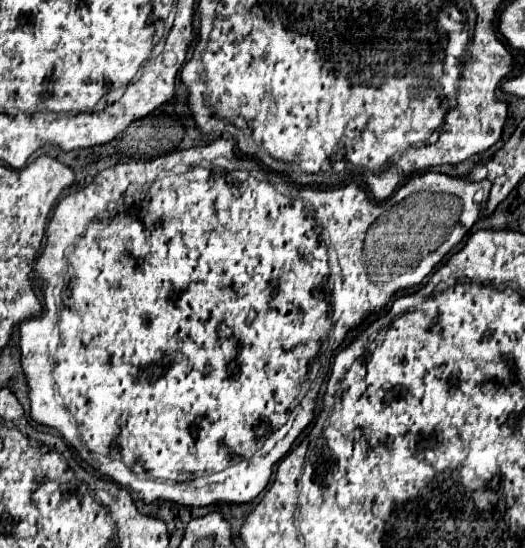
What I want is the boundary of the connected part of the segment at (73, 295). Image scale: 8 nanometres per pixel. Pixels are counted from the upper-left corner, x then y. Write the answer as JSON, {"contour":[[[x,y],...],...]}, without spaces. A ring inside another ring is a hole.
{"contour":[[[220,138],[220,139],[218,139],[218,140],[215,140],[215,141],[213,141],[213,142],[212,142],[212,143],[210,143],[210,144],[208,144],[208,145],[206,145],[206,146],[202,146],[202,147],[192,147],[192,148],[189,148],[189,149],[185,149],[185,150],[183,150],[183,151],[174,151],[174,152],[172,152],[172,153],[167,153],[167,154],[164,154],[164,155],[161,155],[161,156],[158,156],[158,157],[157,157],[157,159],[151,159],[151,160],[148,160],[148,161],[129,161],[129,162],[127,162],[127,163],[118,163],[118,164],[117,164],[117,165],[115,165],[115,166],[113,166],[113,167],[111,167],[111,168],[107,168],[107,169],[105,169],[105,171],[101,171],[101,173],[99,173],[99,175],[97,175],[97,177],[95,177],[95,179],[93,179],[93,183],[91,183],[91,185],[87,185],[87,187],[85,187],[85,189],[81,189],[81,191],[77,191],[77,193],[71,193],[71,195],[67,195],[67,197],[63,197],[63,199],[61,199],[61,201],[59,201],[59,203],[57,203],[57,207],[55,207],[55,215],[53,215],[53,219],[51,219],[51,223],[49,223],[49,239],[53,239],[53,241],[57,241],[57,243],[53,243],[53,241],[49,241],[49,243],[47,243],[47,245],[49,245],[49,247],[45,247],[45,251],[43,251],[43,255],[41,255],[41,259],[39,259],[39,261],[37,261],[37,265],[35,265],[35,269],[37,269],[37,275],[39,275],[39,277],[41,277],[41,281],[43,281],[43,288],[41,288],[41,289],[42,289],[42,290],[43,290],[43,309],[45,309],[45,313],[43,313],[43,315],[41,315],[41,317],[33,317],[33,319],[27,319],[27,321],[23,321],[23,323],[21,323],[21,329],[19,329],[19,331],[21,331],[21,343],[19,343],[19,345],[21,345],[21,365],[23,365],[23,371],[25,371],[25,375],[27,375],[27,385],[29,385],[29,399],[31,399],[31,417],[33,417],[33,419],[35,419],[35,421],[37,421],[37,423],[43,423],[43,425],[49,425],[49,427],[55,427],[55,429],[59,429],[59,431],[61,431],[61,435],[63,435],[63,437],[65,437],[65,439],[67,439],[67,441],[69,441],[69,443],[71,443],[71,445],[73,445],[73,447],[75,447],[75,449],[77,449],[77,451],[79,451],[79,455],[81,455],[81,457],[83,457],[83,459],[85,459],[85,457],[91,457],[91,453],[89,453],[89,451],[95,451],[95,453],[109,453],[109,457],[107,457],[107,461],[109,461],[109,467],[113,467],[113,479],[115,479],[115,481],[117,481],[117,483],[119,483],[119,485],[123,485],[123,487],[131,487],[131,489],[133,489],[133,491],[137,491],[137,493],[139,493],[139,495],[141,495],[141,497],[143,497],[143,501],[147,501],[147,503],[151,503],[151,501],[157,501],[157,499],[167,499],[167,501],[175,501],[175,503],[181,503],[181,505],[189,505],[189,507],[199,507],[199,505],[211,505],[211,503],[237,503],[237,504],[240,504],[240,503],[248,503],[248,502],[251,502],[251,501],[253,501],[253,500],[254,500],[254,499],[255,499],[255,498],[256,498],[256,497],[257,497],[257,496],[258,496],[258,495],[259,495],[259,494],[260,494],[260,493],[261,493],[261,491],[263,491],[263,489],[265,489],[265,487],[267,487],[267,483],[269,483],[269,479],[271,479],[271,471],[273,471],[273,465],[275,465],[275,463],[277,463],[277,461],[279,461],[279,459],[281,459],[281,457],[283,457],[283,455],[285,455],[285,453],[287,453],[287,451],[289,451],[289,449],[291,449],[291,445],[293,445],[293,443],[295,443],[295,439],[297,439],[297,437],[299,437],[299,433],[301,433],[301,431],[303,431],[303,429],[305,429],[305,427],[307,427],[307,425],[309,425],[309,423],[311,423],[311,419],[313,419],[313,409],[315,409],[315,397],[317,397],[317,391],[319,391],[319,385],[315,385],[315,387],[313,387],[313,389],[311,389],[311,391],[309,391],[309,385],[311,385],[311,381],[313,381],[313,379],[316,379],[316,378],[317,378],[317,377],[318,377],[318,374],[319,374],[319,371],[320,371],[320,365],[321,365],[321,355],[322,355],[322,354],[323,354],[323,353],[324,353],[324,352],[325,352],[325,350],[326,350],[326,348],[327,348],[327,343],[328,343],[328,334],[327,334],[327,333],[329,333],[329,331],[317,331],[317,327],[333,327],[333,323],[331,323],[331,319],[329,319],[329,315],[331,315],[331,313],[333,313],[333,315],[335,315],[335,313],[337,313],[337,319],[365,319],[365,315],[367,315],[367,313],[371,313],[371,311],[373,311],[373,313],[375,313],[375,311],[379,311],[379,309],[383,309],[383,307],[385,307],[385,305],[387,305],[387,301],[389,301],[389,299],[391,299],[391,295],[393,295],[393,293],[395,293],[395,291],[399,291],[399,289],[407,289],[407,287],[413,287],[413,285],[419,285],[419,283],[421,283],[421,281],[423,281],[423,279],[425,279],[425,277],[427,277],[427,275],[429,275],[429,273],[431,273],[431,271],[433,271],[433,269],[435,269],[435,267],[437,267],[437,265],[439,265],[439,263],[441,263],[441,261],[443,261],[443,259],[445,259],[445,257],[447,257],[447,253],[449,253],[449,251],[451,251],[451,249],[453,249],[453,247],[455,247],[455,245],[457,245],[457,243],[459,243],[459,241],[461,241],[461,239],[463,239],[463,237],[465,237],[465,235],[467,235],[467,233],[469,233],[469,229],[471,229],[471,227],[473,227],[473,225],[475,225],[475,223],[477,223],[477,221],[479,221],[479,219],[481,219],[481,201],[483,201],[483,209],[485,209],[485,207],[487,207],[487,199],[489,199],[489,191],[491,191],[491,181],[487,181],[487,179],[483,179],[483,181],[467,181],[467,179],[461,179],[461,177],[451,177],[451,175],[445,175],[445,173],[433,173],[433,171],[429,171],[429,173],[423,173],[423,175],[413,175],[413,177],[411,177],[411,179],[409,179],[409,181],[407,181],[407,183],[405,183],[405,185],[401,185],[401,187],[399,187],[399,189],[397,189],[397,191],[395,191],[395,193],[393,193],[393,195],[391,195],[391,199],[387,199],[387,201],[383,201],[383,203],[373,203],[373,201],[371,201],[371,199],[369,199],[369,197],[367,197],[367,193],[363,193],[363,191],[361,191],[361,189],[359,189],[359,187],[357,187],[357,185],[355,185],[355,183],[351,183],[351,185],[347,185],[347,187],[339,187],[339,189],[327,189],[327,191],[317,191],[317,189],[309,189],[309,187],[295,187],[295,185],[291,185],[291,183],[287,183],[287,181],[283,181],[283,179],[281,179],[281,175],[277,175],[277,173],[271,173],[271,171],[269,171],[269,169],[267,169],[267,167],[265,167],[265,169],[263,169],[263,167],[261,167],[261,169],[259,169],[259,163],[255,163],[255,161],[251,161],[251,159],[237,159],[237,157],[235,157],[235,154],[234,154],[234,151],[233,151],[233,147],[234,147],[234,143],[233,143],[233,142],[232,142],[232,141],[231,141],[231,140],[226,140],[226,139],[223,139],[223,138]],[[101,213],[105,213],[105,215],[107,215],[107,217],[105,217],[105,219],[97,219],[97,217],[99,217],[99,215],[101,215]],[[331,257],[337,257],[337,259],[339,259],[339,267],[341,267],[341,277],[339,277],[339,281],[335,281],[335,289],[333,289],[333,279],[335,279],[335,275],[333,275],[333,267],[331,267]],[[287,417],[289,417],[289,423],[287,423],[287,425],[289,425],[289,431],[287,431],[287,433],[285,433],[285,435],[283,435],[283,433],[279,433],[279,435],[277,435],[277,443],[275,443],[275,445],[273,445],[273,449],[271,449],[271,451],[269,451],[269,453],[265,453],[265,455],[261,455],[261,457],[255,457],[255,459],[249,459],[249,457],[251,457],[251,455],[253,455],[253,453],[255,453],[255,451],[257,451],[257,449],[259,449],[259,447],[261,447],[261,443],[263,443],[263,439],[265,439],[265,437],[267,437],[267,435],[269,435],[269,433],[271,433],[271,431],[275,431],[275,429],[277,429],[277,427],[281,427],[281,425],[283,425],[283,423],[285,423],[285,421],[287,421]],[[237,457],[247,457],[247,459],[249,459],[249,461],[247,461],[247,465],[245,465],[245,467],[243,467],[243,469],[237,469],[237,471],[235,471],[235,467],[233,467],[233,473],[231,473],[231,475],[229,475],[229,477],[227,477],[227,479],[225,479],[225,481],[223,481],[223,483],[209,483],[209,485],[205,485],[205,487],[195,487],[195,485],[193,485],[193,483],[187,483],[187,479],[193,479],[193,477],[197,477],[197,475],[199,475],[199,473],[213,473],[213,471],[221,471],[221,469],[225,469],[225,467],[229,467],[229,465],[231,465],[231,463],[235,463],[235,461],[237,461]],[[117,459],[121,459],[121,461],[125,461],[125,463],[129,463],[129,465],[131,465],[131,467],[135,467],[135,469],[137,469],[137,471],[139,471],[139,469],[145,469],[145,471],[147,471],[147,473],[149,473],[149,475],[153,475],[153,477],[159,477],[159,479],[153,479],[153,477],[147,477],[147,479],[141,479],[141,477],[139,477],[139,475],[137,475],[137,473],[135,473],[135,471],[133,471],[133,469],[129,469],[129,467],[127,467],[127,465],[125,465],[125,463],[121,463],[121,461],[117,461]]]}

